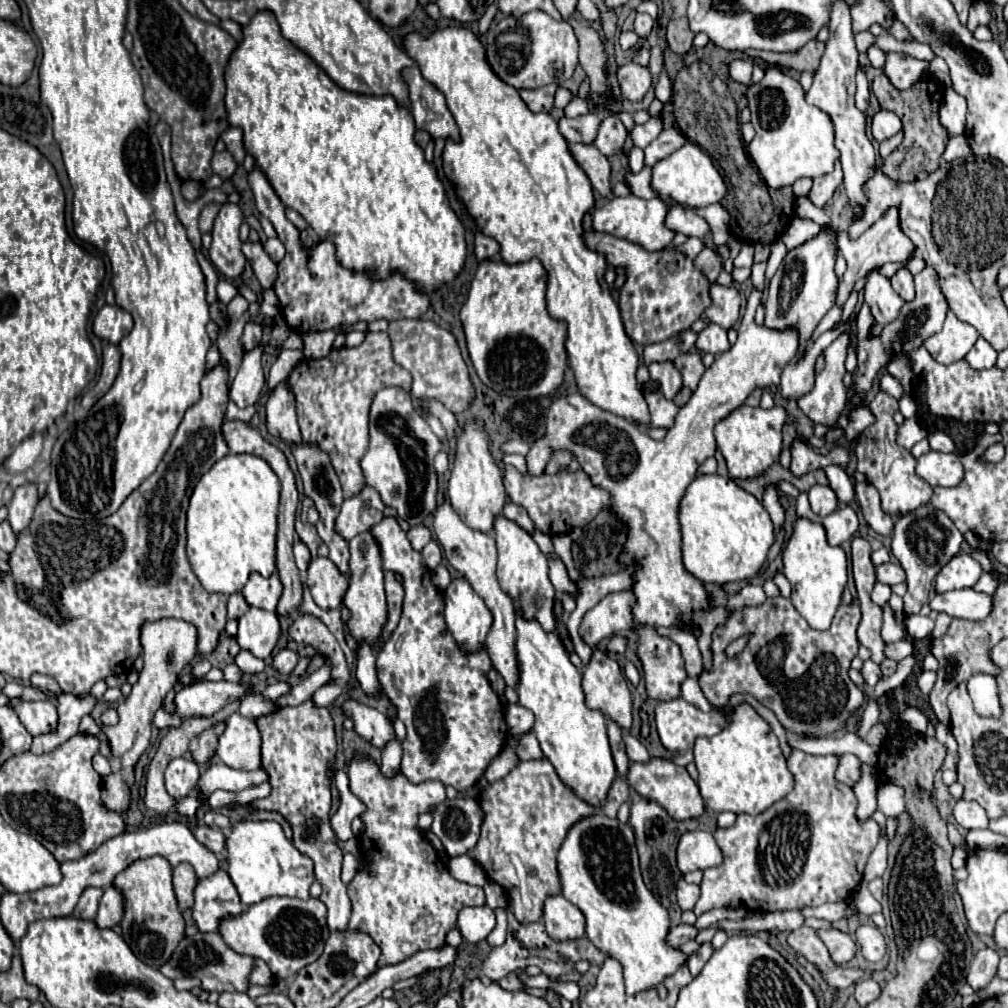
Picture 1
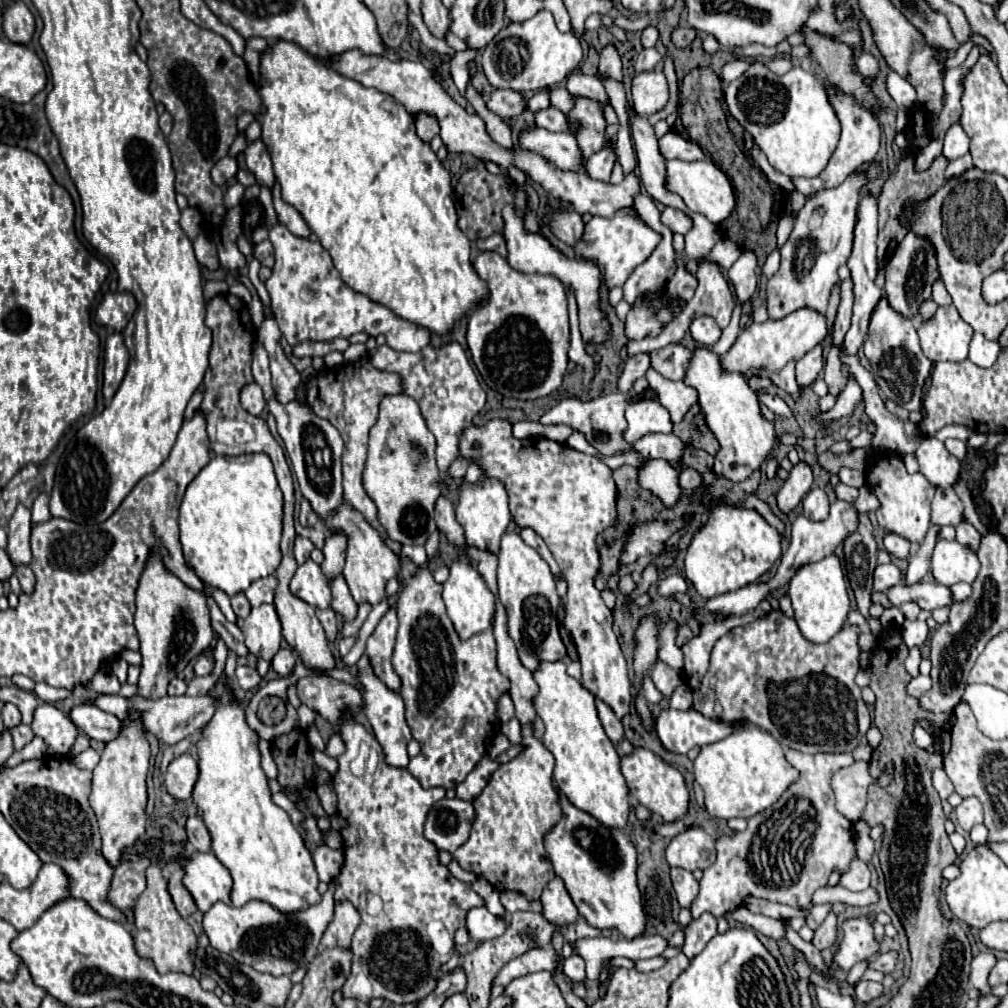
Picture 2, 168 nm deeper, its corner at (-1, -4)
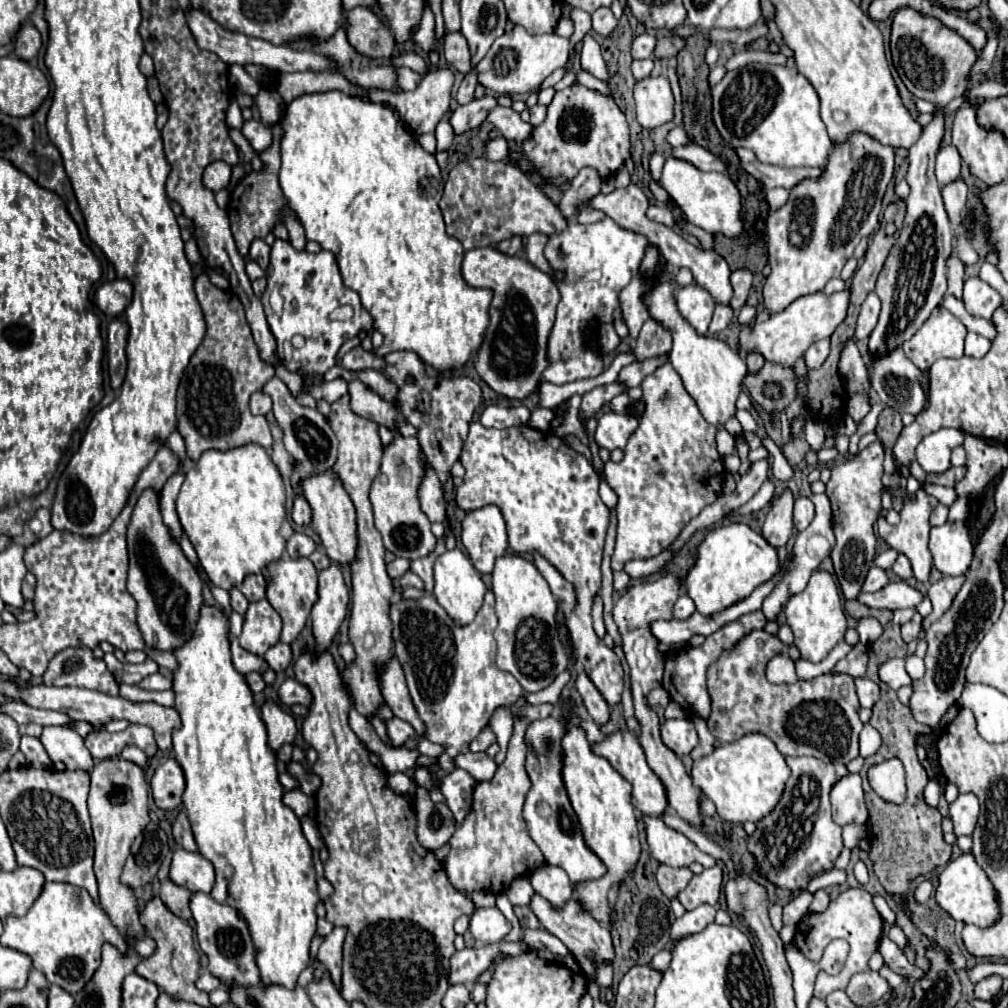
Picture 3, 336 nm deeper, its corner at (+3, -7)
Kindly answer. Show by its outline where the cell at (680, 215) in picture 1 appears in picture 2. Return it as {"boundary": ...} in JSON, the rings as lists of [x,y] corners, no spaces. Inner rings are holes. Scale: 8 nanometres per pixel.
{"boundary":[[[669,206],[661,212],[661,222],[679,234],[687,234],[691,228],[691,220],[681,210],[673,210]]]}

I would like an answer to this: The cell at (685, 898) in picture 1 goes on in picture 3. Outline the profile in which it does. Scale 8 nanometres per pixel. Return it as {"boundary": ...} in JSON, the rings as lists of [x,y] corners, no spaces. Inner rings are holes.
{"boundary":[[[659,865],[659,871],[657,871],[659,889],[669,899],[675,899],[679,895],[679,891],[683,891],[687,887],[691,877],[693,877],[693,873],[687,867],[675,869],[675,867],[669,867],[669,865]]]}

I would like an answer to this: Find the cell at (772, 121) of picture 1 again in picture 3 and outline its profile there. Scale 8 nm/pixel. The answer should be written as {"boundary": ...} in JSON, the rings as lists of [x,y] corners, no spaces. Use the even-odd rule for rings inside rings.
{"boundary":[[[751,63],[729,71],[711,95],[713,121],[731,147],[753,149],[761,163],[777,167],[827,165],[833,143],[819,117],[819,97],[795,67]]]}

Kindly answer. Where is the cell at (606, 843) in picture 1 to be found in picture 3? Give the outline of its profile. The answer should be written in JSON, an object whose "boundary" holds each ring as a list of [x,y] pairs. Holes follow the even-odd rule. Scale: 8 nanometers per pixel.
{"boundary":[[[547,717],[541,721],[533,721],[527,727],[525,741],[529,747],[529,759],[527,759],[527,773],[531,777],[531,791],[525,801],[523,817],[527,821],[527,829],[531,839],[537,843],[541,849],[545,861],[549,865],[563,867],[565,873],[569,875],[571,883],[583,883],[589,879],[599,879],[607,873],[607,867],[603,861],[587,847],[583,839],[583,831],[579,827],[579,819],[567,801],[567,791],[561,781],[561,737],[565,733],[565,727],[557,717]]]}

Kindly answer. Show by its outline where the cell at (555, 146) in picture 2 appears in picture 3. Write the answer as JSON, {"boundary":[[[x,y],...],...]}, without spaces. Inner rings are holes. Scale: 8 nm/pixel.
{"boundary":[[[497,105],[495,109],[489,111],[487,121],[491,121],[503,133],[503,137],[513,143],[523,143],[527,139],[527,135],[531,135],[531,131],[533,131],[533,125],[521,121],[517,111],[513,111],[509,107],[501,107],[501,105]]]}

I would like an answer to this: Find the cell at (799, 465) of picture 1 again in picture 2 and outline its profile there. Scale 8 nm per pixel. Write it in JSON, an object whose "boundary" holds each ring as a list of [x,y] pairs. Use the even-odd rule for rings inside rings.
{"boundary":[[[799,462],[789,472],[789,478],[783,482],[783,486],[777,492],[777,506],[783,514],[791,514],[797,504],[803,500],[803,496],[811,490],[813,484],[813,472],[811,466],[805,462]]]}

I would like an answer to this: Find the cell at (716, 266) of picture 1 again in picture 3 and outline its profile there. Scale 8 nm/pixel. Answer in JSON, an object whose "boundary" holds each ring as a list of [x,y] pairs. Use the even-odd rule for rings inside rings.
{"boundary":[[[647,319],[647,323],[643,323],[639,331],[635,345],[637,361],[659,357],[669,351],[671,351],[671,331],[667,331],[661,323],[655,323],[655,319]]]}

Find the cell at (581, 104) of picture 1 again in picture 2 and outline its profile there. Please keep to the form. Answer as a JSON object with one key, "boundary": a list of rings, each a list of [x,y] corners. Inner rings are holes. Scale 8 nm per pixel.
{"boundary":[[[561,84],[561,86],[555,86],[555,88],[549,90],[551,104],[553,104],[555,108],[559,108],[563,114],[571,110],[571,96],[573,96],[573,94],[571,94],[563,84]]]}

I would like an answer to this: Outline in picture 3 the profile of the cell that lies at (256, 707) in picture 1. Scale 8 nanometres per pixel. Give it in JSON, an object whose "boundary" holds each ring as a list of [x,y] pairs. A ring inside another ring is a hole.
{"boundary":[[[265,701],[261,707],[261,719],[267,727],[269,747],[273,751],[279,751],[285,743],[295,741],[295,735],[297,735],[295,719],[287,711],[283,711],[283,707],[279,707],[277,703]]]}

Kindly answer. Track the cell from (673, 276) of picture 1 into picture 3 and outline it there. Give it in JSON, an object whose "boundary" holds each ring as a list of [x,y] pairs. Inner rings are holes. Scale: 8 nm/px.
{"boundary":[[[485,157],[461,161],[449,171],[439,207],[447,223],[447,235],[459,239],[465,249],[493,247],[513,235],[555,235],[567,227],[559,207],[521,169],[501,161],[493,163]]]}

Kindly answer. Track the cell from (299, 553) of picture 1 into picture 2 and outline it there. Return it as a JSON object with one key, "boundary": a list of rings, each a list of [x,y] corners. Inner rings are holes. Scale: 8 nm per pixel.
{"boundary":[[[297,536],[297,538],[295,538],[295,560],[297,560],[297,564],[303,564],[303,560],[309,558],[309,554],[311,554],[313,548],[315,548],[315,546],[313,546],[313,542],[311,542],[309,538]]]}

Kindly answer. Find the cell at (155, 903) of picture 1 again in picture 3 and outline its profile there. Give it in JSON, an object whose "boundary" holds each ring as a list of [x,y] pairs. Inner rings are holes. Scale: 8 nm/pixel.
{"boundary":[[[159,897],[147,901],[145,909],[141,911],[141,923],[147,935],[157,943],[157,949],[151,957],[143,959],[135,971],[177,999],[185,999],[209,1007],[209,995],[195,987],[195,979],[199,975],[199,953],[193,943],[193,929],[183,919],[167,911],[165,903]]]}

